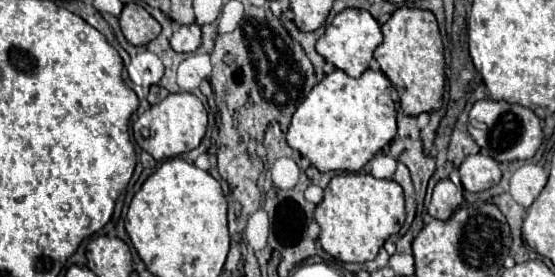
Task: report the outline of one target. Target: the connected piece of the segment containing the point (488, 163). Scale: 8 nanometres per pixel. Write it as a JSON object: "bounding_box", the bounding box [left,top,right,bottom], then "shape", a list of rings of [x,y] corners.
{"bounding_box":[459,153,501,193],"shape":[[[481,153],[469,155],[461,163],[459,175],[461,175],[461,183],[463,183],[465,191],[469,191],[469,193],[479,193],[479,191],[491,189],[501,181],[499,163]]]}

